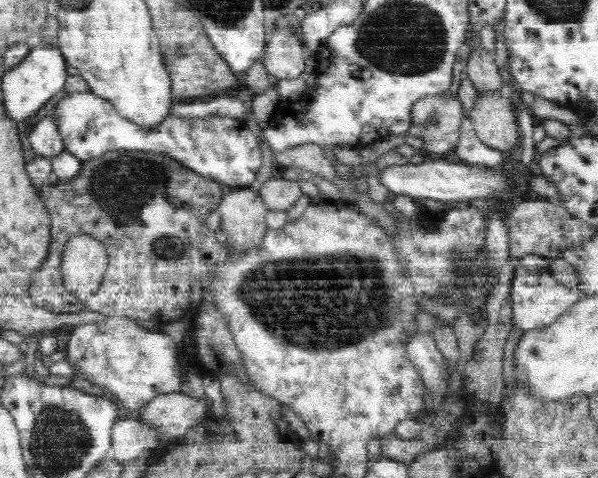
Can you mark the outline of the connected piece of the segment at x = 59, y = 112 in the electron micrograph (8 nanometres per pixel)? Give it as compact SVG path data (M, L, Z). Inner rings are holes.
M81 91L73 96L67 96L55 110L57 116L57 132L61 133L61 140L65 149L82 161L91 161L92 158L101 157L112 150L151 150L163 152L179 161L186 168L195 171L203 177L207 176L212 181L229 187L249 187L261 168L261 151L255 134L246 127L245 122L229 116L207 116L207 118L164 118L159 125L145 129L126 118L123 118L111 102L93 94L92 91Z

